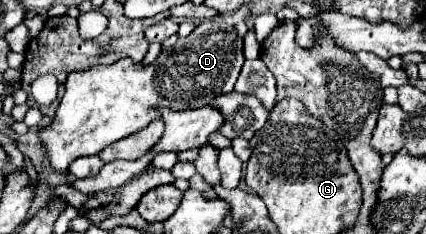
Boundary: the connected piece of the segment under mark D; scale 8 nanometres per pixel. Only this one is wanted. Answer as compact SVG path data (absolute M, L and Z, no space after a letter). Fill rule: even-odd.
M204 21L188 37L178 39L172 49L162 51L152 65L120 59L112 65L96 65L70 73L54 121L38 131L50 167L66 173L78 157L98 155L110 143L146 127L160 115L158 107L184 111L208 105L214 97L234 89L242 63L242 37L234 25Z

